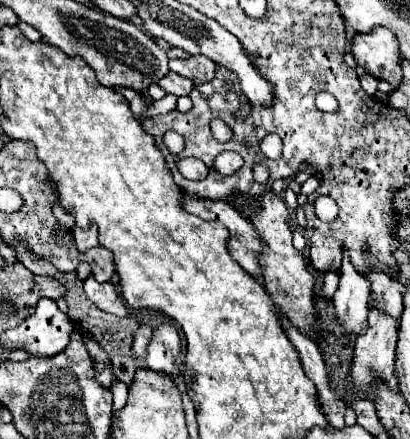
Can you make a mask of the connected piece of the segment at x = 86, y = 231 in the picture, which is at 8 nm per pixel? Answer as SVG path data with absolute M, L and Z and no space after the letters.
M90 224L90 228L80 228L80 226L74 226L72 228L74 232L74 238L76 238L76 246L80 252L86 252L90 248L94 248L98 244L98 230L96 226Z

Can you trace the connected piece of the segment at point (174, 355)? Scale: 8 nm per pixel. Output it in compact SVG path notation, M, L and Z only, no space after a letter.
M160 324L154 328L146 348L146 366L156 372L180 374L176 362L180 358L180 336L172 324Z

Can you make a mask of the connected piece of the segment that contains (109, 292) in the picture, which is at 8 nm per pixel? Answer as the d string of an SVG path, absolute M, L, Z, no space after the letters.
M90 276L86 282L84 282L84 292L86 296L104 312L108 314L114 314L114 316L120 316L120 318L126 318L130 316L130 310L126 308L124 300L120 298L120 294L116 292L116 286L106 282L106 284L100 284L94 280L94 276Z

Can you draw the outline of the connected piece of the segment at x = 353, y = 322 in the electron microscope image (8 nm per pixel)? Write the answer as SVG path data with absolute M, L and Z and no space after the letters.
M346 252L342 260L340 286L332 300L336 320L346 328L346 332L356 336L362 334L366 330L368 316L368 280L352 268Z

